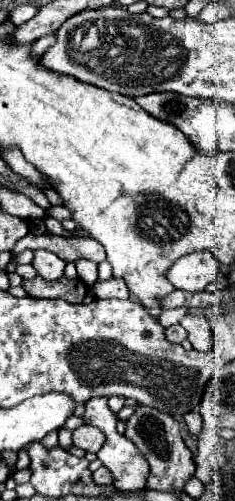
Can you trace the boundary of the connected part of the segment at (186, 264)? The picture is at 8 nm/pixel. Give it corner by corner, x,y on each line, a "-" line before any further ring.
205,249
183,255
171,267
171,271
167,271
169,281
177,289
185,289
185,291
201,291
201,289
205,289
211,281
215,281
217,273
219,273
219,263

